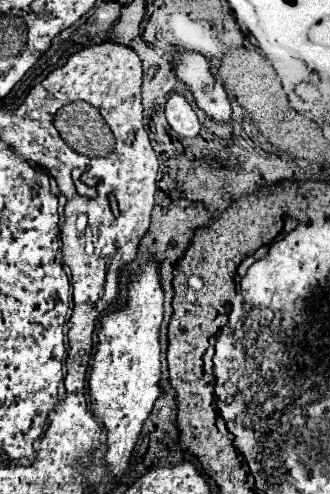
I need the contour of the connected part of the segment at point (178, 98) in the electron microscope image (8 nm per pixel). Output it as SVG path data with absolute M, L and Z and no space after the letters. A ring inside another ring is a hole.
M172 94L164 106L164 114L166 120L170 124L170 128L182 136L182 138L192 138L200 132L200 122L196 112L192 110L192 106L188 104L188 100L182 94Z

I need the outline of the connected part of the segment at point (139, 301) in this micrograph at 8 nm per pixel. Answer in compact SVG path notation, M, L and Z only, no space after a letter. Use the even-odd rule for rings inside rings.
M150 262L136 276L132 276L128 288L128 306L102 318L98 350L94 354L88 386L92 414L108 430L106 464L114 476L124 474L124 468L128 468L130 452L138 440L142 424L152 410L154 400L160 396L158 328L164 312L162 302L164 292L156 274L156 266Z

